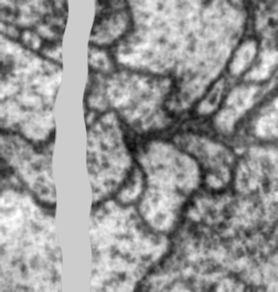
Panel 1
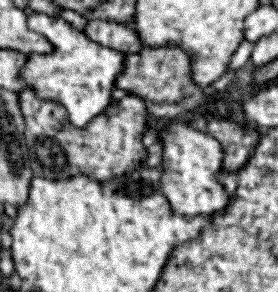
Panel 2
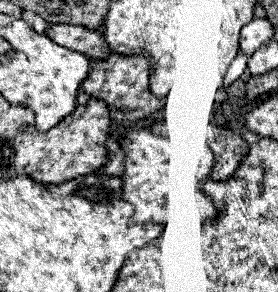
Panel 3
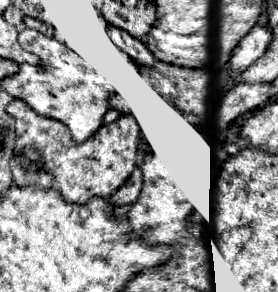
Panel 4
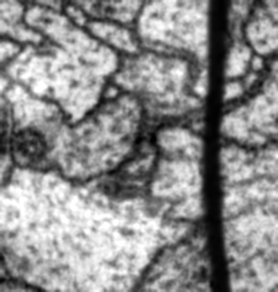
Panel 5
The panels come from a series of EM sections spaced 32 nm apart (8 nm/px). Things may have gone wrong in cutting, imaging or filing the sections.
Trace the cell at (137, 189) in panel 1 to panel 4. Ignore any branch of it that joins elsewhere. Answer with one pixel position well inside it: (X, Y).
(128, 192)

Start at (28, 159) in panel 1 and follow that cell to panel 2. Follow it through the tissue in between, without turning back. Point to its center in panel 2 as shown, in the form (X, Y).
(112, 145)

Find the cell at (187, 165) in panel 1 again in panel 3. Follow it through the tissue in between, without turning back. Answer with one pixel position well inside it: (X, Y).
(153, 163)

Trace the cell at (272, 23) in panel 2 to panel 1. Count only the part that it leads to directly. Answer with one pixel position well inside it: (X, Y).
(240, 63)

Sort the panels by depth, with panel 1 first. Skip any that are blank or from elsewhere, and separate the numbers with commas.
1, 4, 5, 3, 2

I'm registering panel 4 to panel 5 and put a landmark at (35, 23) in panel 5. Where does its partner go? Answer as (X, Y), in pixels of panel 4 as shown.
(31, 46)

